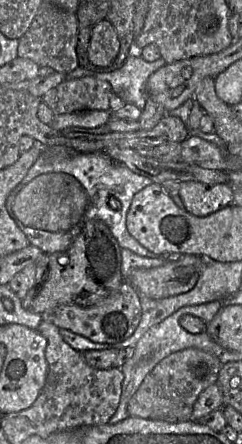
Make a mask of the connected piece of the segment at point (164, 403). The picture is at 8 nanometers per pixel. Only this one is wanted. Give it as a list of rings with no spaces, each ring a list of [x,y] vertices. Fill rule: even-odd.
[[[186,348],[170,354],[145,377],[129,400],[129,415],[168,422],[191,420],[196,400],[208,386],[218,381],[222,365],[215,355],[197,348]]]

